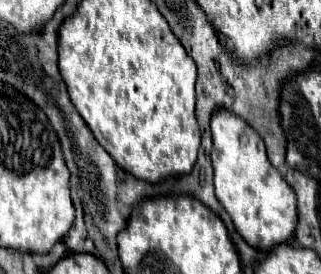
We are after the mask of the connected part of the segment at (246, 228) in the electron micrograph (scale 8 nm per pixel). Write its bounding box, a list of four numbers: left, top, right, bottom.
[211,110,297,250]

